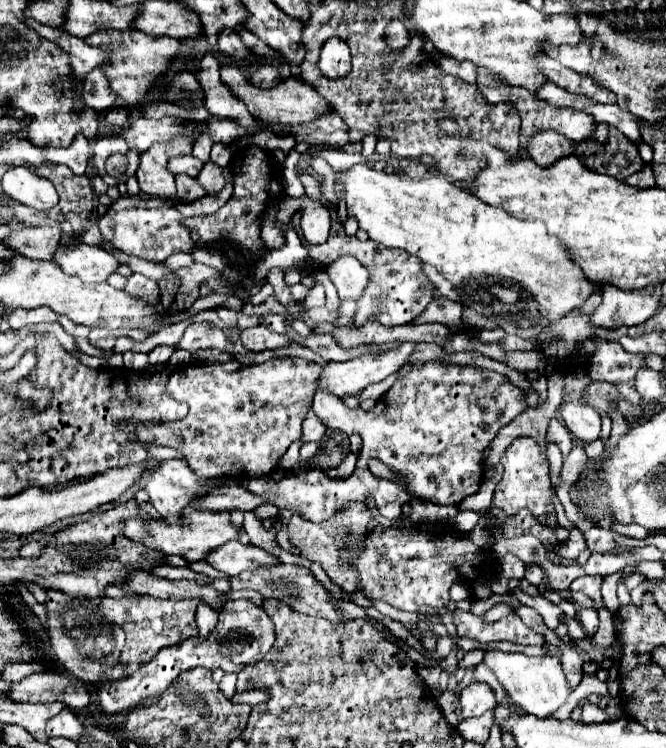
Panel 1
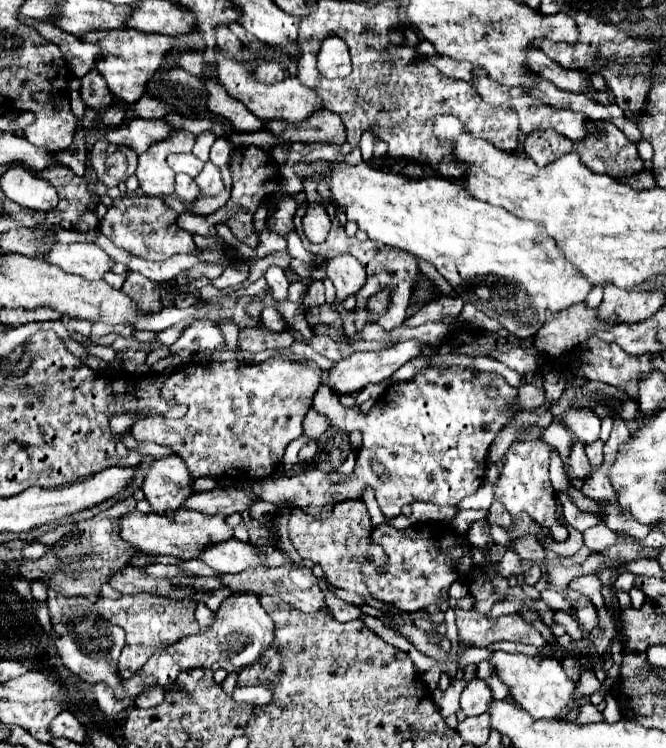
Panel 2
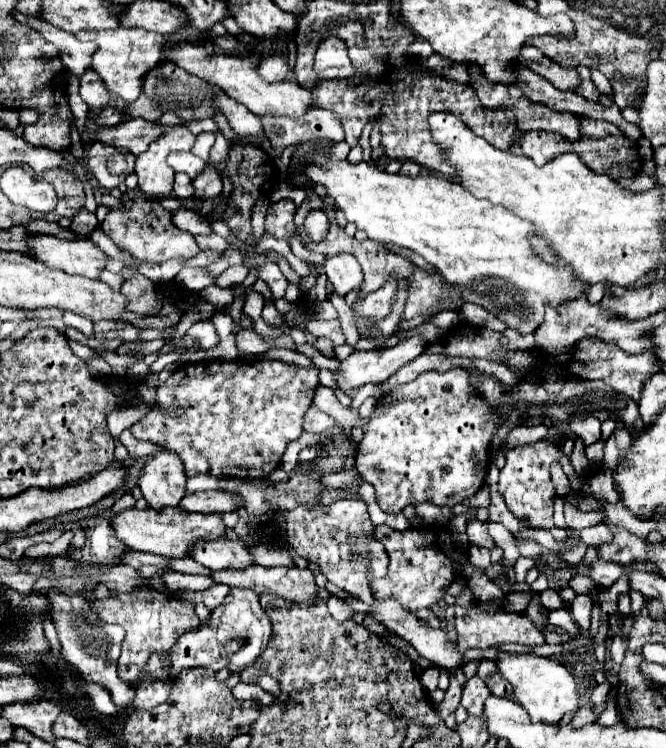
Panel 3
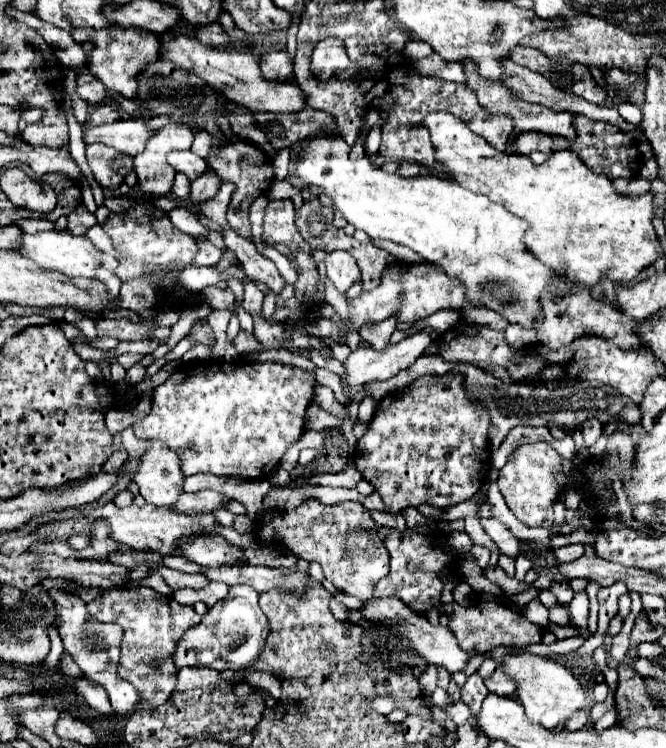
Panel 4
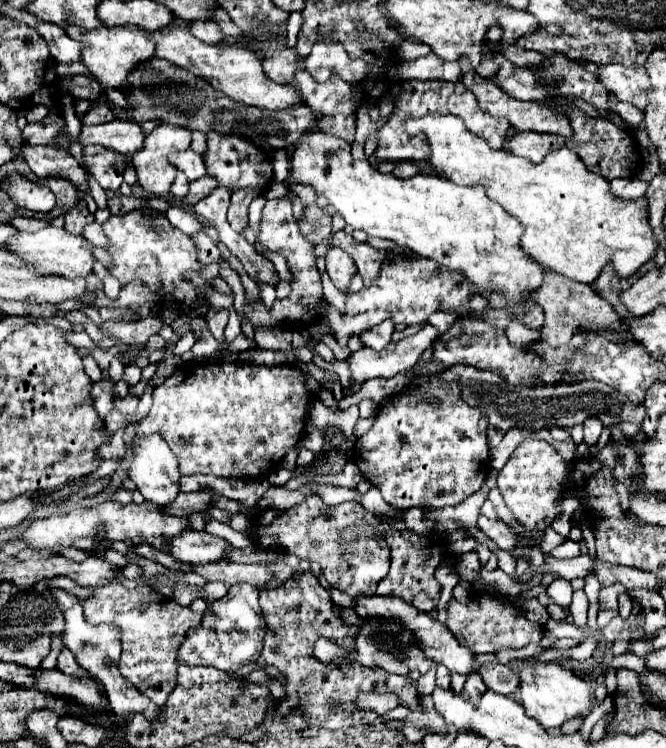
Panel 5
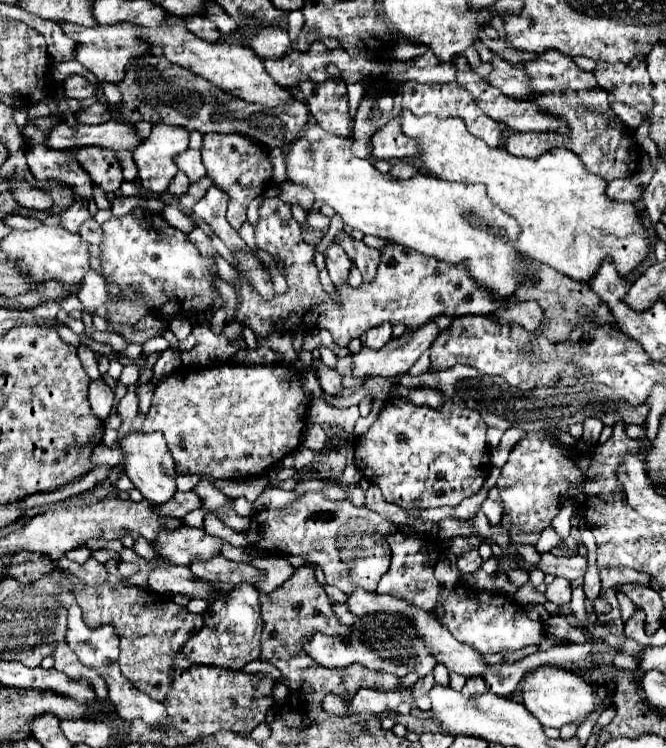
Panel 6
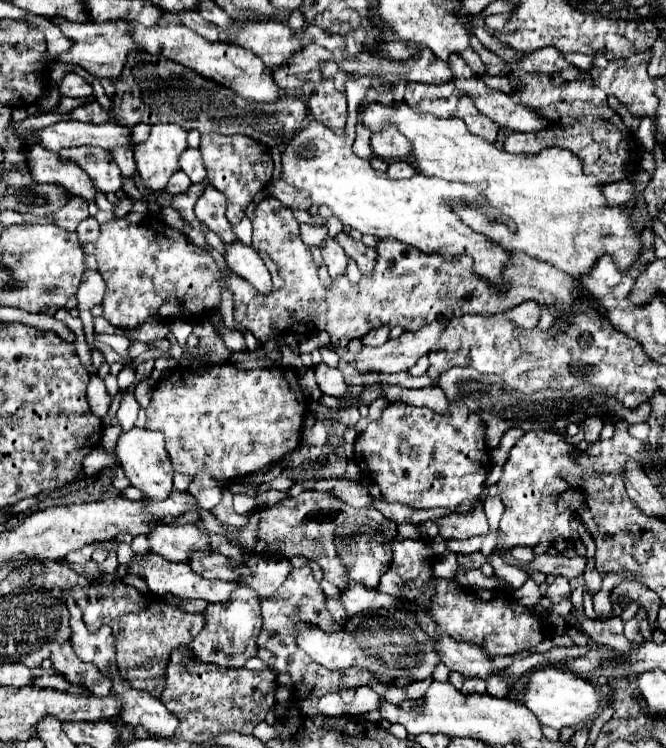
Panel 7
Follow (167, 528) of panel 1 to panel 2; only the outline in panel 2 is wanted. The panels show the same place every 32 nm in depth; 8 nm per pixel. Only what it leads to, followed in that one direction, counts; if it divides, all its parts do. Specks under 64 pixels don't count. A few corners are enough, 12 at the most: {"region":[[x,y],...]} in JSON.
{"region":[[186,508],[124,516],[120,536],[142,552],[200,558],[234,538],[226,514]]}

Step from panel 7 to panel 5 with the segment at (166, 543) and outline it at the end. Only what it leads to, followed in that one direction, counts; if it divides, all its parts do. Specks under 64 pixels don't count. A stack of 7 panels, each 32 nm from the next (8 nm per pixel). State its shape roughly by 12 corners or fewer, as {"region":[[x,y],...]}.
{"region":[[204,530],[170,542],[170,554],[188,564],[226,560],[232,546]]}

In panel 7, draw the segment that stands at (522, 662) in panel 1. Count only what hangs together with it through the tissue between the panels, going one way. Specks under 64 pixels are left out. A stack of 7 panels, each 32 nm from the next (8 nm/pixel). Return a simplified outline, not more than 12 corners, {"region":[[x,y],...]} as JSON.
{"region":[[556,666],[526,678],[524,706],[546,726],[582,728],[596,688]]}

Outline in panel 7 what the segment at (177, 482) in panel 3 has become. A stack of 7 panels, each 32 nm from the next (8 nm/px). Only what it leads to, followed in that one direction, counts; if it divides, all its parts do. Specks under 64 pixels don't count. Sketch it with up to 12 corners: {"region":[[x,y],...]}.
{"region":[[122,432],[120,466],[148,500],[174,490],[164,434]]}

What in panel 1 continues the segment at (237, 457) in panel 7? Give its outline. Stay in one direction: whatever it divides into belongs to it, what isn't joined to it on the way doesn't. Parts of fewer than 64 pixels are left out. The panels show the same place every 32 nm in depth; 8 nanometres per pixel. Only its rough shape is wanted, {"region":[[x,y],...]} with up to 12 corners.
{"region":[[190,364],[184,420],[140,442],[198,478],[270,474],[302,438],[322,366]]}

